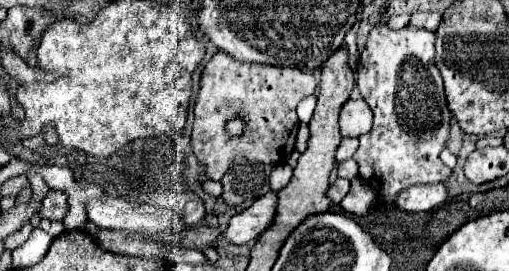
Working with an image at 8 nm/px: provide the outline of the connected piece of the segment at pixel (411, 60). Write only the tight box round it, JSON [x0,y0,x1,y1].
[354,24,452,206]

